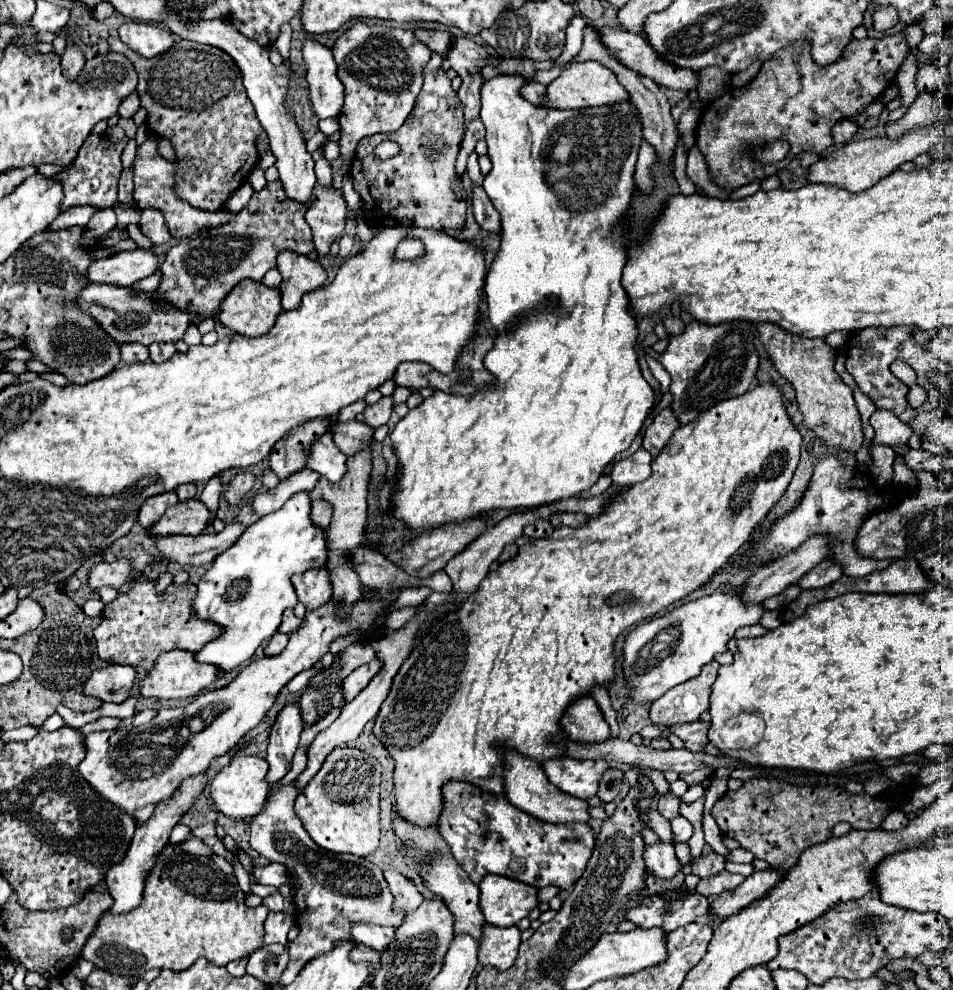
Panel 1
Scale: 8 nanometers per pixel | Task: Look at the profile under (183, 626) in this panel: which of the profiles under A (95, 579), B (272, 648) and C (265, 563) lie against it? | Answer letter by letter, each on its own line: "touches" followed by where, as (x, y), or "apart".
A: touches (127, 583)
B: apart
C: touches (205, 619)

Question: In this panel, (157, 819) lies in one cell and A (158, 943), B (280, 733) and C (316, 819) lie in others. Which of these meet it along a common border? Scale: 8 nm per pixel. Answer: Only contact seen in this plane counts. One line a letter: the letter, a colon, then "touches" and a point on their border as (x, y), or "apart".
A: touches (144, 886)
B: apart
C: apart

